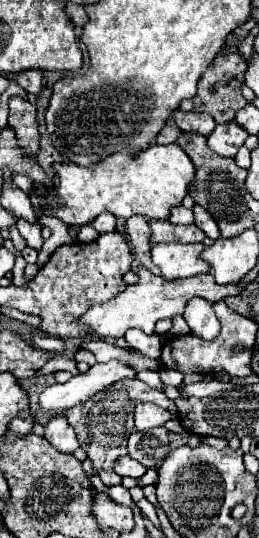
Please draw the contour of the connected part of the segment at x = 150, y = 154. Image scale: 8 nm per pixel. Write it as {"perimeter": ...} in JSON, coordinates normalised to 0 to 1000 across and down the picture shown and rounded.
{"perimeter":[[[583,268],[537,286],[498,290],[498,283],[452,283],[452,290],[421,290],[421,297],[390,305],[351,305],[336,312],[297,309],[282,301],[212,305],[205,309],[228,327],[228,346],[197,353],[197,364],[120,361],[120,379],[135,390],[135,413],[66,409],[66,424],[104,454],[135,465],[158,465],[158,416],[151,401],[212,401],[251,416],[344,416],[398,394],[436,394],[452,405],[506,405],[521,398],[560,401],[568,409],[637,409],[653,405],[653,390],[691,383],[714,368],[737,335],[753,331],[753,312],[730,290],[683,268]]]}

